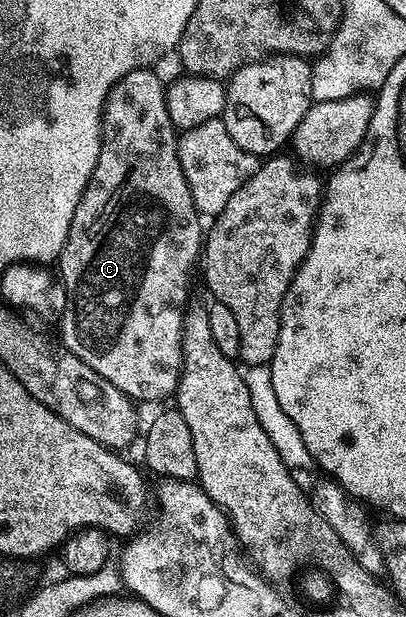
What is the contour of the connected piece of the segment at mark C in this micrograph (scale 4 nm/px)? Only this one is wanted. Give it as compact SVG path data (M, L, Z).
M138 67L136 71L125 73L125 77L121 77L121 81L112 89L107 104L103 106L103 140L99 150L99 160L73 213L67 240L57 260L59 266L57 275L67 294L67 304L61 316L63 346L69 348L77 357L81 357L81 361L85 361L89 369L101 373L105 381L117 385L117 389L121 389L123 395L128 395L132 401L138 401L140 404L155 403L158 399L169 398L170 395L172 398L179 390L179 378L183 373L183 322L189 307L187 298L191 295L191 278L194 275L196 278L205 242L205 223L203 227L202 222L204 223L204 220L193 205L193 193L189 193L189 181L181 169L179 135L173 121L169 121L164 80L159 80L158 73L151 67Z

